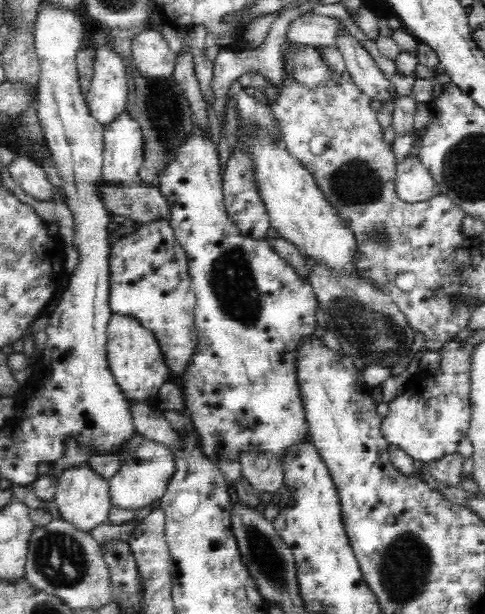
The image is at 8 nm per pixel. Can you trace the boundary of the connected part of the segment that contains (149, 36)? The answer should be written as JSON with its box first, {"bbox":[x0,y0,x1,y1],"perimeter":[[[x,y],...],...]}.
{"bbox":[131,25,176,78],"perimeter":[[[147,25],[134,36],[131,50],[142,75],[148,78],[173,75],[176,53],[170,49],[160,29],[149,29]]]}

